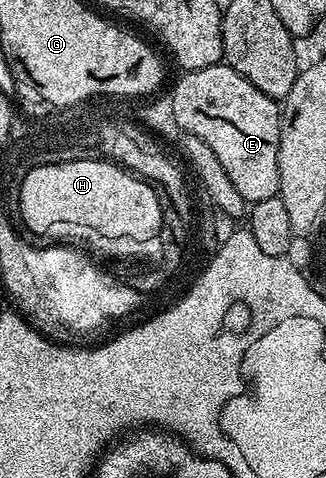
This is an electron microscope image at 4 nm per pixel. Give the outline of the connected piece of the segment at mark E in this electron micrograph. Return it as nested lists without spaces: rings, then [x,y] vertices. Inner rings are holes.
[[[222,62],[215,66],[207,66],[203,70],[185,72],[182,80],[173,88],[173,120],[181,127],[182,133],[190,132],[195,138],[203,138],[211,150],[215,150],[215,158],[219,158],[223,170],[227,170],[227,178],[235,185],[235,190],[243,194],[250,205],[258,204],[263,198],[278,195],[279,186],[279,134],[281,133],[281,110],[278,101],[273,100],[263,90],[255,90],[243,74],[231,70]]]

